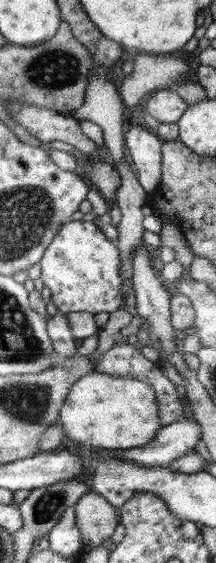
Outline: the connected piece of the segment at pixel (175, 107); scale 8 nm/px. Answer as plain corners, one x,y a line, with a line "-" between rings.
174,89
158,90
145,103
146,113
160,123
178,122
188,106

